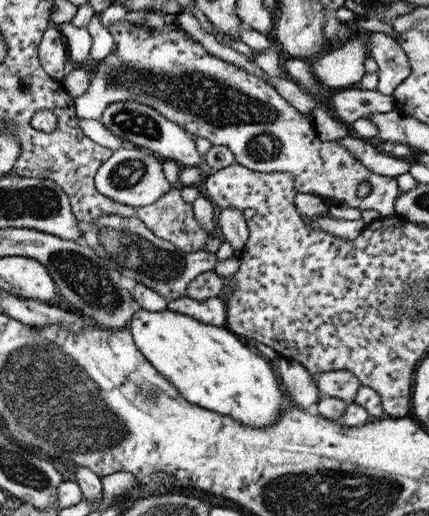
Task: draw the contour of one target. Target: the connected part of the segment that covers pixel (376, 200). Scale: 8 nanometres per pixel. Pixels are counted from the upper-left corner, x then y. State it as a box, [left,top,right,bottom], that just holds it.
[73,19,398,216]

